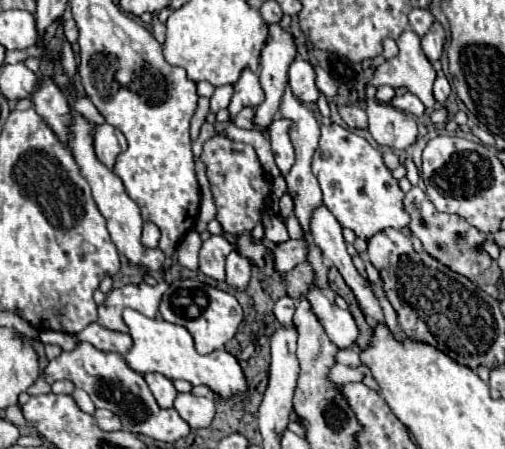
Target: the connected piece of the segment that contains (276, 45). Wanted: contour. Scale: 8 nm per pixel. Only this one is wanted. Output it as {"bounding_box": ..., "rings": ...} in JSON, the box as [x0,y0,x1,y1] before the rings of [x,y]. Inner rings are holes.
{"bounding_box":[255,25,297,129],"rings":[[[269,25],[269,39],[261,51],[261,87],[265,101],[255,109],[255,123],[263,129],[273,121],[279,111],[283,91],[287,87],[287,69],[297,55],[293,35],[279,25]]]}

